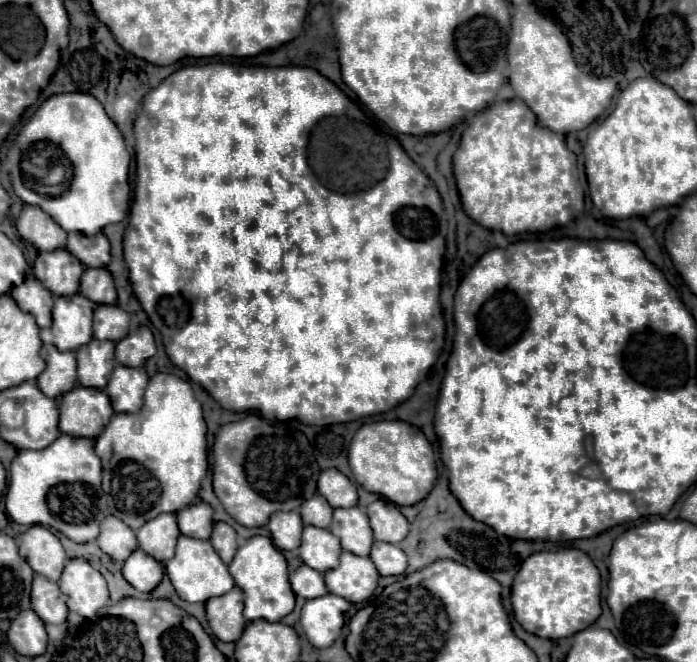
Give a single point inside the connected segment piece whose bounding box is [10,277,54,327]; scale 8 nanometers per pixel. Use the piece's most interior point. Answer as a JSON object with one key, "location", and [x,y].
{"location":[32,296]}

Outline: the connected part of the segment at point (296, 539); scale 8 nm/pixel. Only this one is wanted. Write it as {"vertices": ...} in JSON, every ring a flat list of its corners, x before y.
{"vertices":[[280,511,274,513,268,521,268,531,272,535,272,543,278,549,298,549,300,547,300,533,302,533,302,517,298,511]]}

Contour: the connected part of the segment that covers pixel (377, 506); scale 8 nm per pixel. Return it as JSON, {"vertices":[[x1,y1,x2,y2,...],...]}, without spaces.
{"vertices":[[378,499,372,505,366,507,366,515,370,519,370,527,374,531,376,541,386,543,400,543,408,535,408,521,398,511,396,505,392,505,386,499]]}

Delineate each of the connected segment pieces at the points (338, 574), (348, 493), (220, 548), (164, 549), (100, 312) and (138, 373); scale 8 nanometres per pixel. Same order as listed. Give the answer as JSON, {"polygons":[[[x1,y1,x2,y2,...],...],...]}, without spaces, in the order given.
{"polygons":[[[342,551,340,565,324,573,324,581,330,593,344,597,350,603,366,601,378,585,376,567,368,557]],[[326,469,320,473,318,493,332,507,348,507,348,505,356,505,358,501,356,485,346,475,342,475,338,469]],[[214,523,214,531,210,537,212,547,216,549,216,553,220,555,220,559,228,565,238,549,236,543,236,531,228,525,228,523]],[[160,513,160,517,146,521,136,531,138,547,160,563,172,559,178,535,180,535,180,531,178,531,174,513]],[[98,305,94,309,94,337,120,341,128,335,130,315,118,305]],[[116,365,104,391,108,393,116,413,136,413,136,409,140,409,142,405,146,385,148,385,148,375,142,367,132,369]]]}

